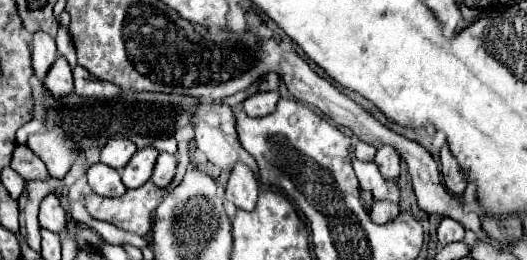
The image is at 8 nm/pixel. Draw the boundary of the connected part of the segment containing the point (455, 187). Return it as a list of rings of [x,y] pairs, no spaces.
[[[447,143],[443,145],[439,157],[441,157],[441,175],[443,175],[443,181],[445,181],[447,189],[449,189],[453,195],[459,197],[459,195],[465,191],[465,187],[467,187],[467,173],[459,167],[459,163],[457,163],[457,159],[451,155]]]

